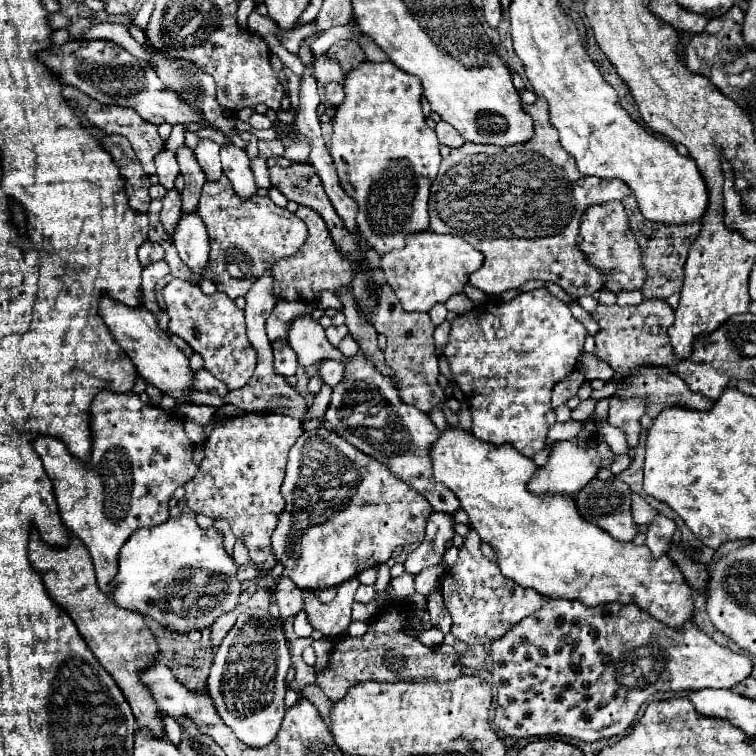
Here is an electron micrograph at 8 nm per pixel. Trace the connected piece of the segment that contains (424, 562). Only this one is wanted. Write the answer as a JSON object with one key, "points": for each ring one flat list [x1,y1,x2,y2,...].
{"points":[[433,511,427,521,425,539,421,541,421,545,413,553,407,555,407,559,403,563,405,573,417,575,431,565,439,565,443,559,443,553,453,545,451,543,453,535,455,535,453,517,447,513]]}

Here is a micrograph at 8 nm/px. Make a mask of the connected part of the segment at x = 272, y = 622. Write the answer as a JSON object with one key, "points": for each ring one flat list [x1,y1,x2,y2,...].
{"points":[[247,609,241,613,213,657,207,689,219,717,245,745,263,747,277,737,285,713,283,697,289,667,291,655,279,619,265,609]]}

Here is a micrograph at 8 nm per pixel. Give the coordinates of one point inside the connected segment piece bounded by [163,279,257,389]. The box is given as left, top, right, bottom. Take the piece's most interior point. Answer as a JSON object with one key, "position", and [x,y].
{"position":[213,325]}

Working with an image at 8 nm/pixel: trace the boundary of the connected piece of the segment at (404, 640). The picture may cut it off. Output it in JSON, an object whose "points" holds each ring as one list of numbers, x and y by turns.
{"points":[[390,605,382,613,377,614,375,619,371,619,369,631,363,637,343,637,339,641,335,641,333,645,333,653,331,653,331,661,327,665,325,671,317,673,317,685,323,689,323,693,337,703,339,699,343,699,343,695,347,695,347,691,361,683,361,681,377,681,377,683,399,683,399,681,453,681,461,675,463,665,459,663,459,655,453,647,443,645,443,647,427,647,423,645,417,637,409,637,405,633,405,623,408,623,408,607,402,605]]}

